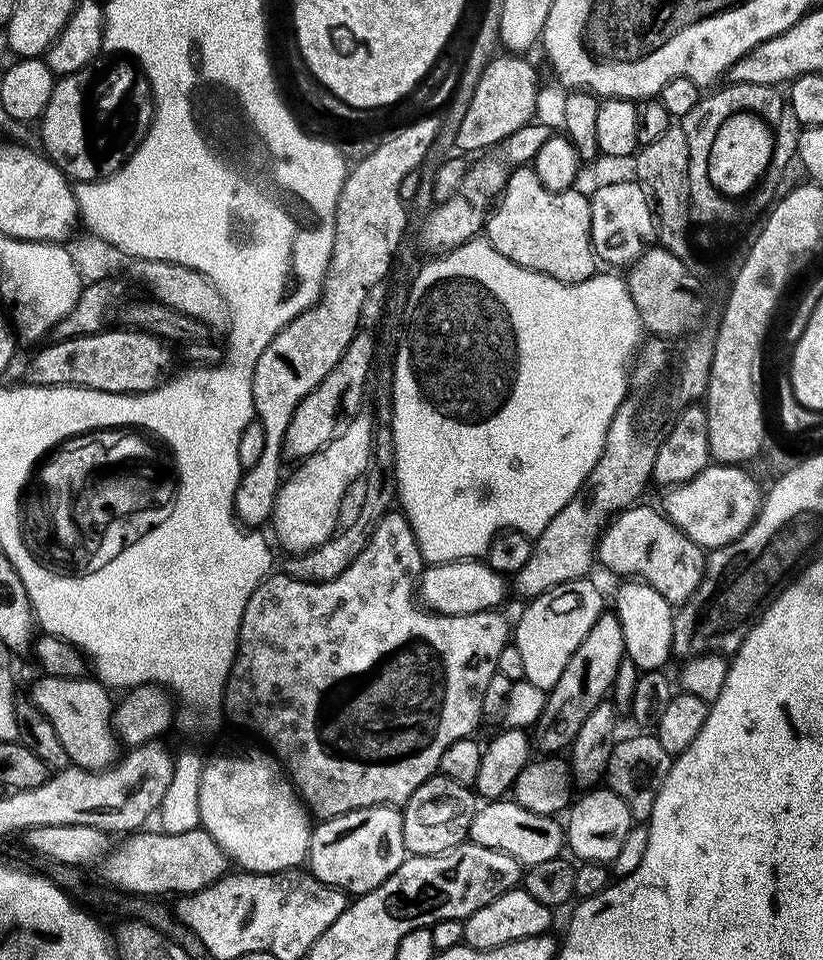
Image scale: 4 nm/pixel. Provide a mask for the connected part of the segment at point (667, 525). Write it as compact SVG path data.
M640 502L612 517L596 543L596 559L599 567L604 567L606 571L613 572L619 578L639 578L653 587L670 605L679 606L685 604L698 590L704 573L706 552L691 541L674 522L668 520L662 511L654 508L647 508L644 502Z

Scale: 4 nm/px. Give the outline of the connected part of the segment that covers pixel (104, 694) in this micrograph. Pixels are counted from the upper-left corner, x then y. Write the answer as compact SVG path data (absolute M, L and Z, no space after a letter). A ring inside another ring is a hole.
M47 675L40 678L28 693L29 699L48 719L50 726L54 726L54 731L58 733L58 739L61 740L62 746L66 746L69 761L80 768L88 769L89 772L98 772L109 767L117 759L118 741L112 730L114 702L109 696L111 693L107 687L92 678L60 678Z

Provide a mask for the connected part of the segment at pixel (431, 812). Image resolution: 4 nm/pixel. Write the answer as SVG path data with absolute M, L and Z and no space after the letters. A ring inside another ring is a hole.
M434 774L408 799L403 807L403 846L411 856L433 856L456 848L468 836L478 809L475 791L443 774Z

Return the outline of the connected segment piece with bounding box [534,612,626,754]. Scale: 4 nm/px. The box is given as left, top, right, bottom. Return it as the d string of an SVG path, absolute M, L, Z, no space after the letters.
M605 612L591 628L582 646L571 656L562 676L549 691L547 705L534 728L534 744L544 751L541 753L560 754L571 745L590 711L607 697L605 695L616 680L619 666L625 661L625 653L625 640L618 615Z

